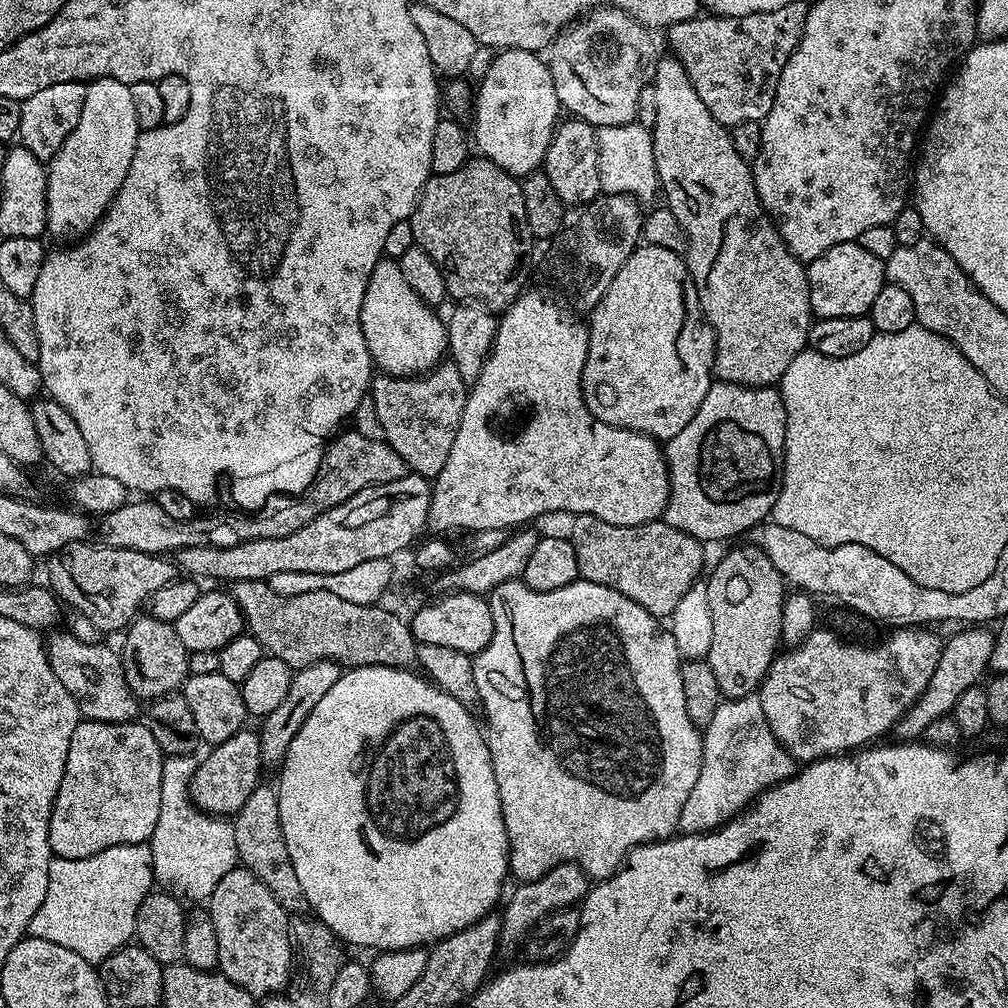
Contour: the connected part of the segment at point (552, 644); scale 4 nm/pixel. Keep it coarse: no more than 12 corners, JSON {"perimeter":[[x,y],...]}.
{"perimeter":[[502,582],[474,682],[520,882],[667,840],[702,770],[671,631]]}

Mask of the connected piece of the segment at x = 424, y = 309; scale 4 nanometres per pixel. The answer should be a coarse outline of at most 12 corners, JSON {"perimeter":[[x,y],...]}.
{"perimeter":[[382,258],[359,321],[373,365],[414,376],[447,353],[447,325]]}

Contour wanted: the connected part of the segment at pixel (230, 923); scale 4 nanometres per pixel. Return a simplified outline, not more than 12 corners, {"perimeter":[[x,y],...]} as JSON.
{"perimeter":[[235,866],[206,900],[218,971],[251,996],[287,989],[290,916]]}

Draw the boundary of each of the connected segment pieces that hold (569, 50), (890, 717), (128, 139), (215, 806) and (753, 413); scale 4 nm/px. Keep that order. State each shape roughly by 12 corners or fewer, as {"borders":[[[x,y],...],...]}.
{"borders":[[[594,8],[552,41],[561,109],[633,123],[656,72],[652,36]],[[924,626],[817,627],[758,695],[797,762],[879,741],[926,690]],[[89,81],[47,163],[47,231],[95,227],[142,129],[129,83]],[[260,738],[215,745],[192,776],[193,803],[232,818],[261,783]],[[713,379],[663,445],[662,518],[701,542],[782,490],[779,387]]]}

